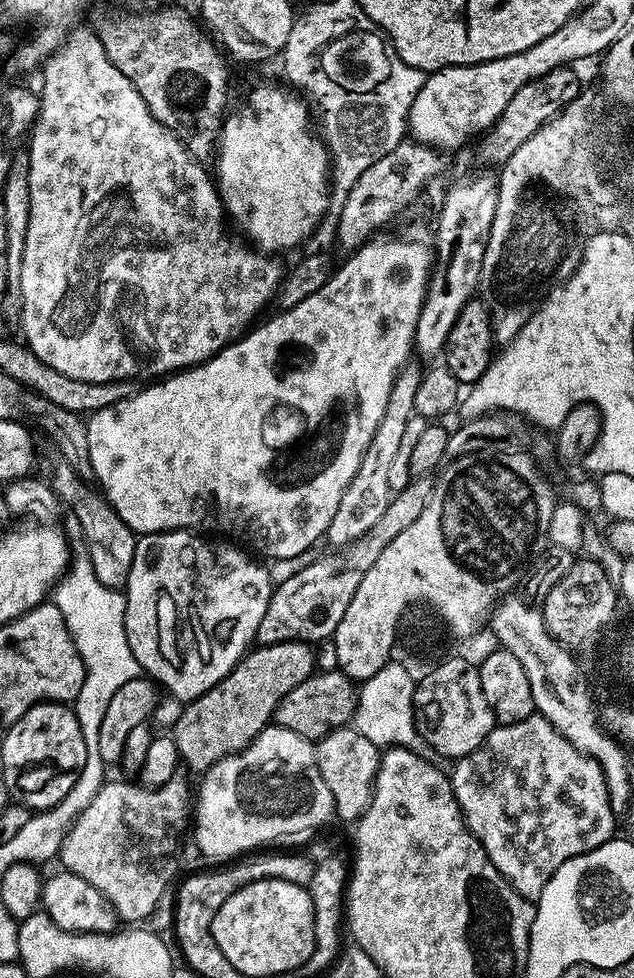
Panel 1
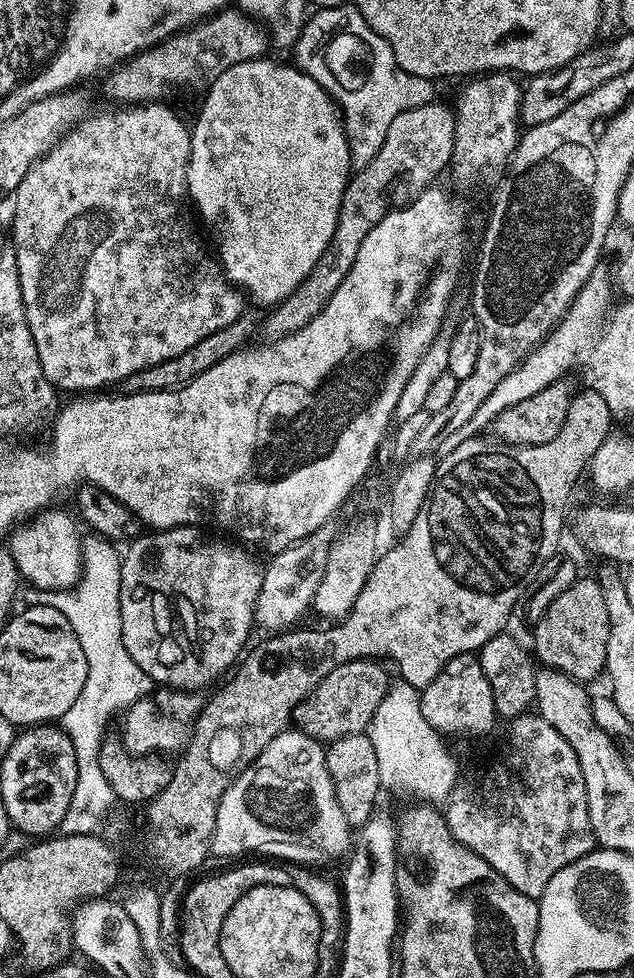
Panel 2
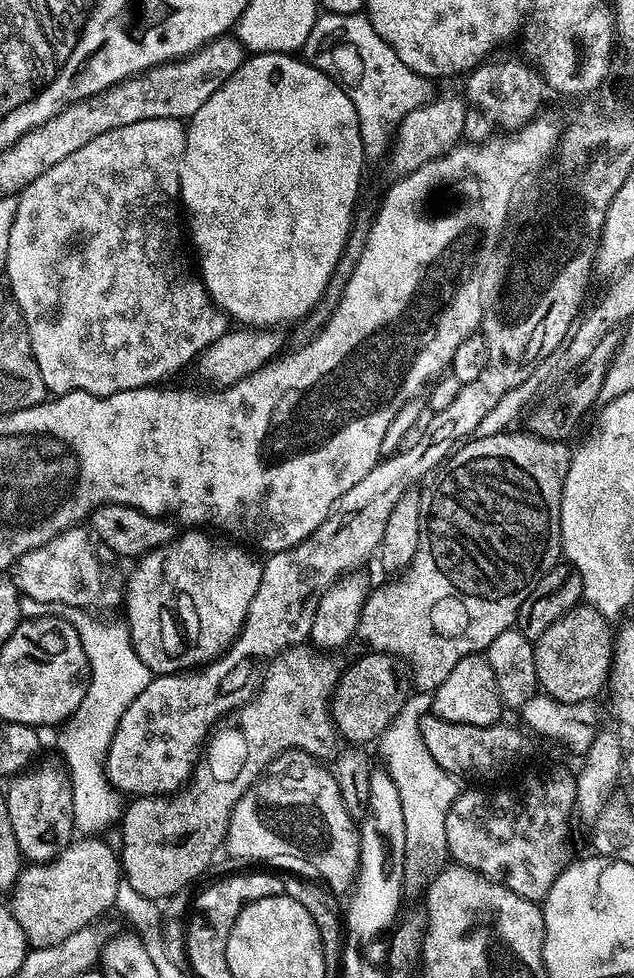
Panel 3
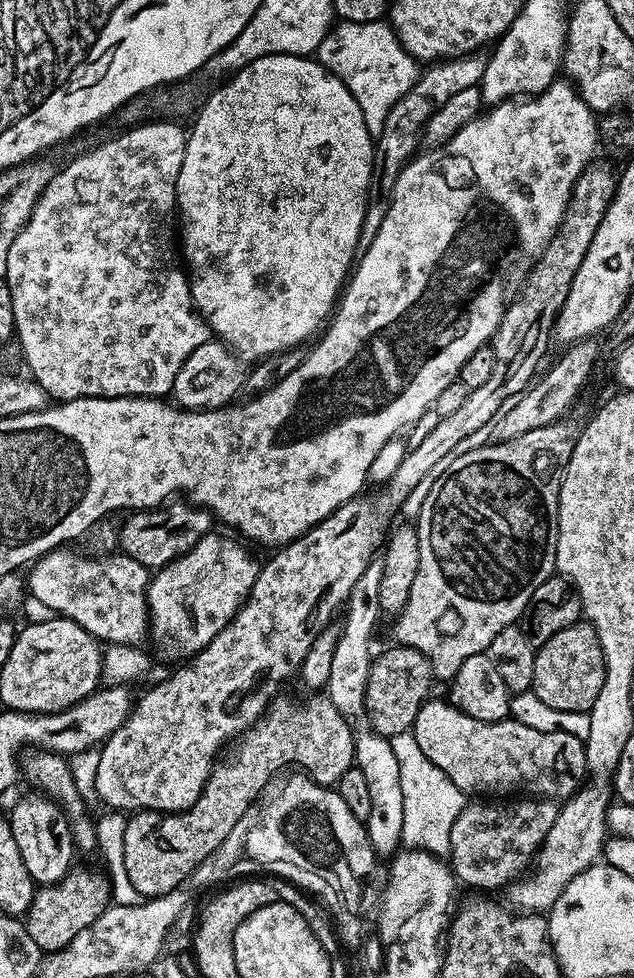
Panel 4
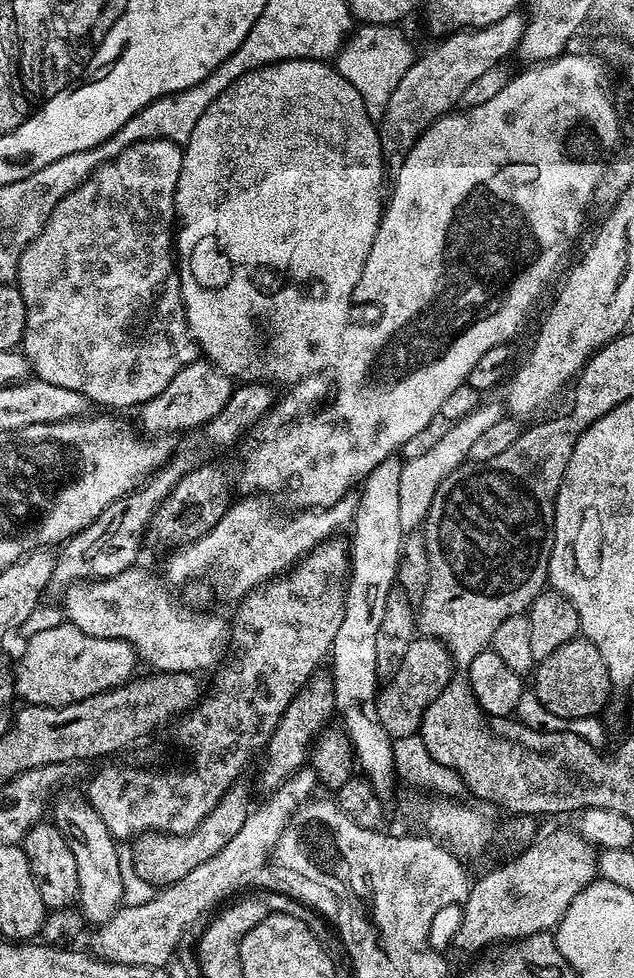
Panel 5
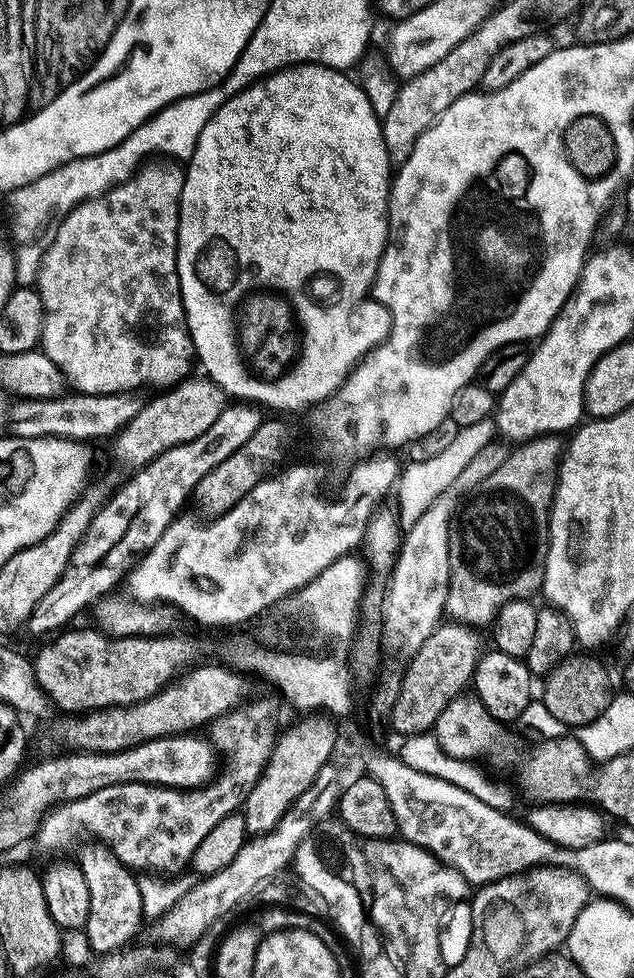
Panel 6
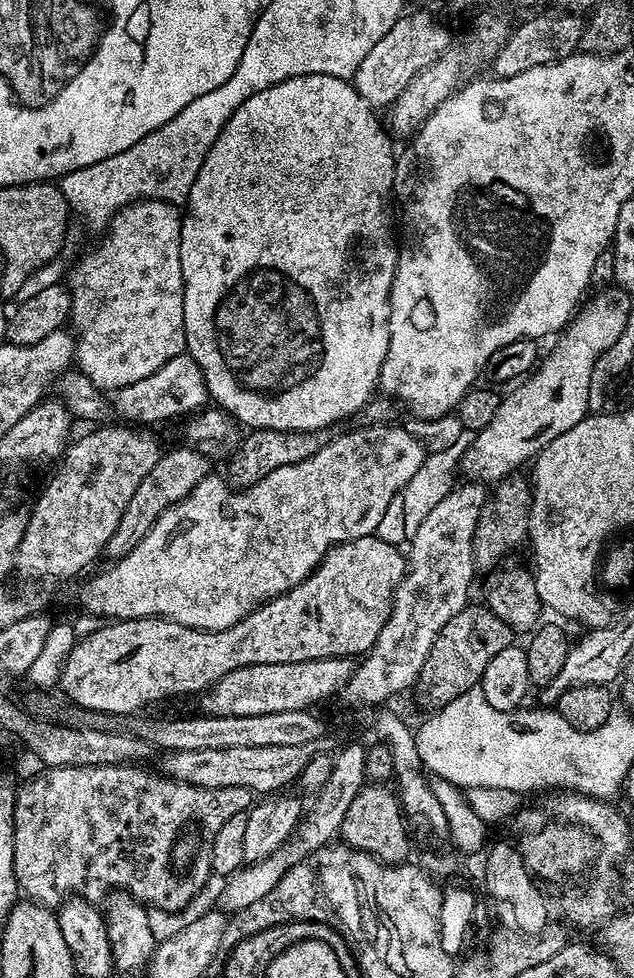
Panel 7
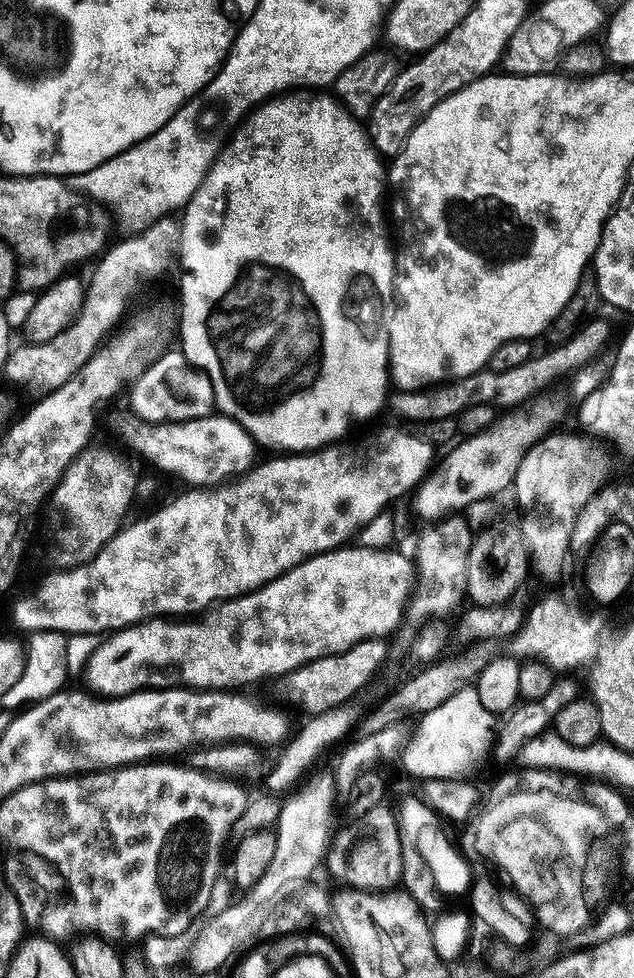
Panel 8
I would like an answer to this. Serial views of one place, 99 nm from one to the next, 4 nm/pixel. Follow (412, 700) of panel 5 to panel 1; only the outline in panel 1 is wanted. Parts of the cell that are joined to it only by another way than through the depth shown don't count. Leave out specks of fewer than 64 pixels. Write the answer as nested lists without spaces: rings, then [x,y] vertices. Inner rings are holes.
[[[320,670],[308,676],[306,682],[298,682],[298,686],[294,686],[294,690],[290,690],[290,694],[286,694],[286,698],[282,698],[282,702],[278,702],[274,724],[278,728],[294,730],[294,734],[315,742],[321,740],[326,734],[330,734],[330,730],[345,727],[355,717],[357,703],[357,689],[354,687],[353,681],[349,680],[343,672]]]

